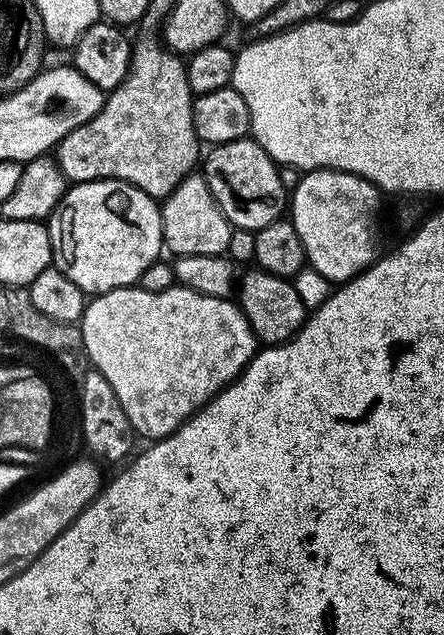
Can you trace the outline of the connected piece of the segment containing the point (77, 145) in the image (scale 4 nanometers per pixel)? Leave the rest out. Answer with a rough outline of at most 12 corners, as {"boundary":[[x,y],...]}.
{"boundary":[[185,59],[132,69],[56,147],[72,184],[167,198],[202,158]]}

